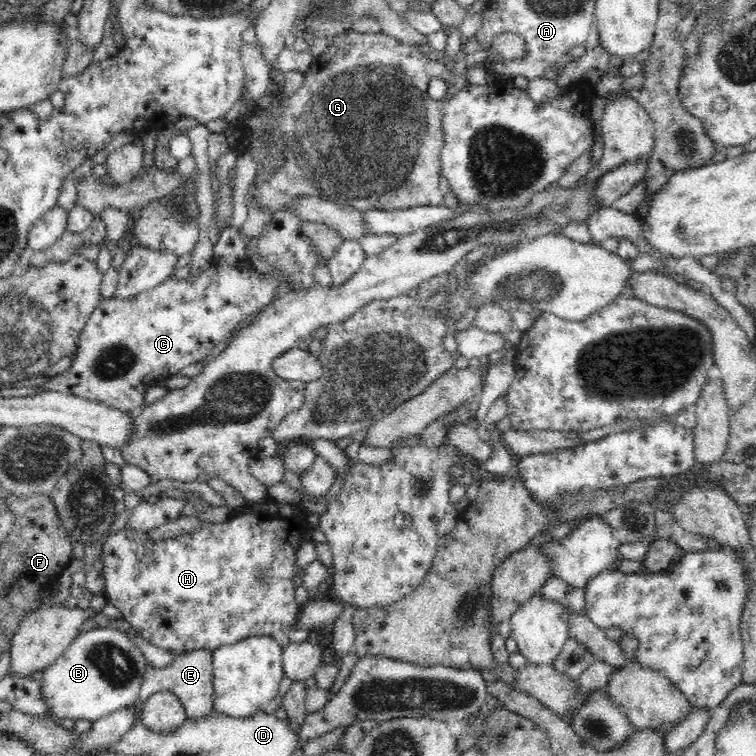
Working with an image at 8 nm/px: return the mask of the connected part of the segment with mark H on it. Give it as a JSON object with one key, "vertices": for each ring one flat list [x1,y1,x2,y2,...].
{"vertices":[[271,498,265,501,254,503,252,506,246,504,242,508,236,509,228,520,224,523,204,523,192,534,182,535,172,539,165,539,161,542,155,542,148,538,148,531,132,531,126,527,114,531,108,539,103,542,100,558,102,561,102,573,104,573,104,590,102,594,107,602,120,610,121,616,128,621,132,628,136,630,137,635,150,641,150,643,176,653,176,656,182,655,192,650,206,648,214,650,227,644,234,644,244,640,249,636,264,635,268,636,274,632,288,632,286,628,292,626,299,617,299,605,296,603,294,595,294,577,296,576,296,551,305,540,304,537,313,527,306,521,306,514,310,507,305,502,300,504,278,503]]}

